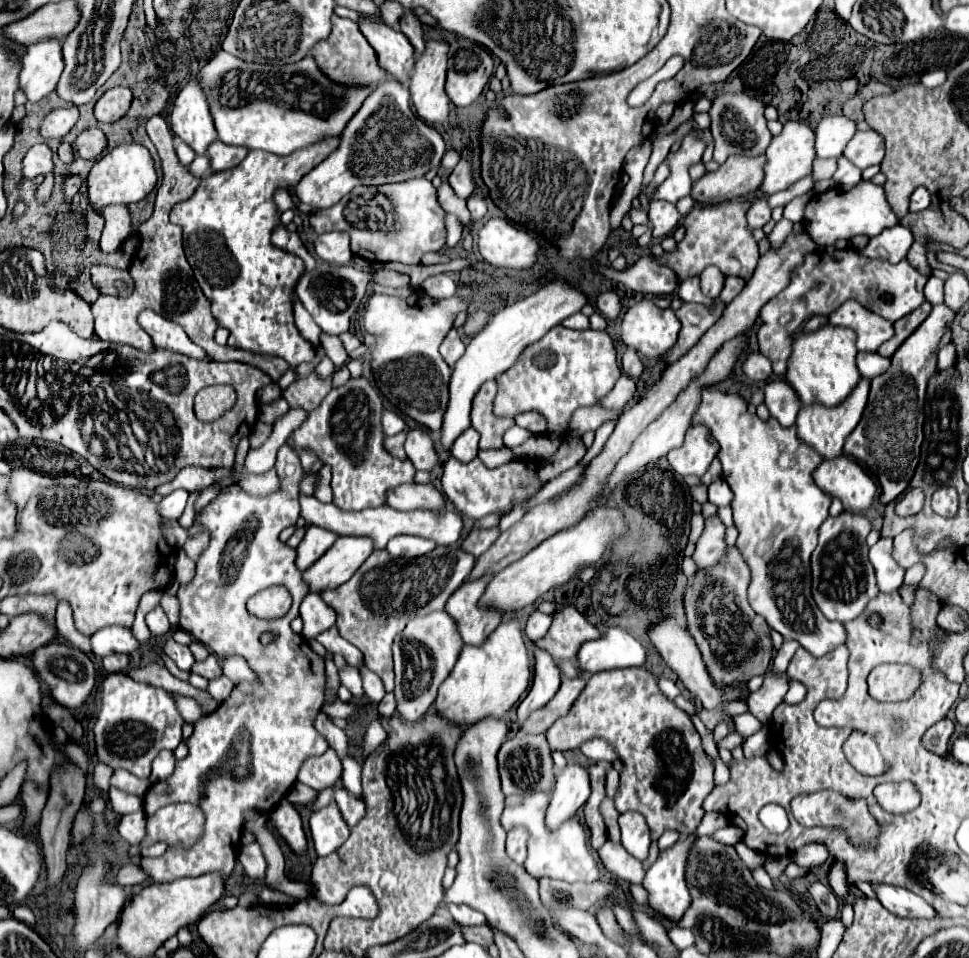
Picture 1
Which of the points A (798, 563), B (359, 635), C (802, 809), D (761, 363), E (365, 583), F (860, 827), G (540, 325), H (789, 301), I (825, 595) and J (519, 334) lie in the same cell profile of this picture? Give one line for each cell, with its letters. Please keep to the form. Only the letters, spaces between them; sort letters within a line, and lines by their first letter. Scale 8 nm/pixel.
A
B E
C F
D
G J
H
I

